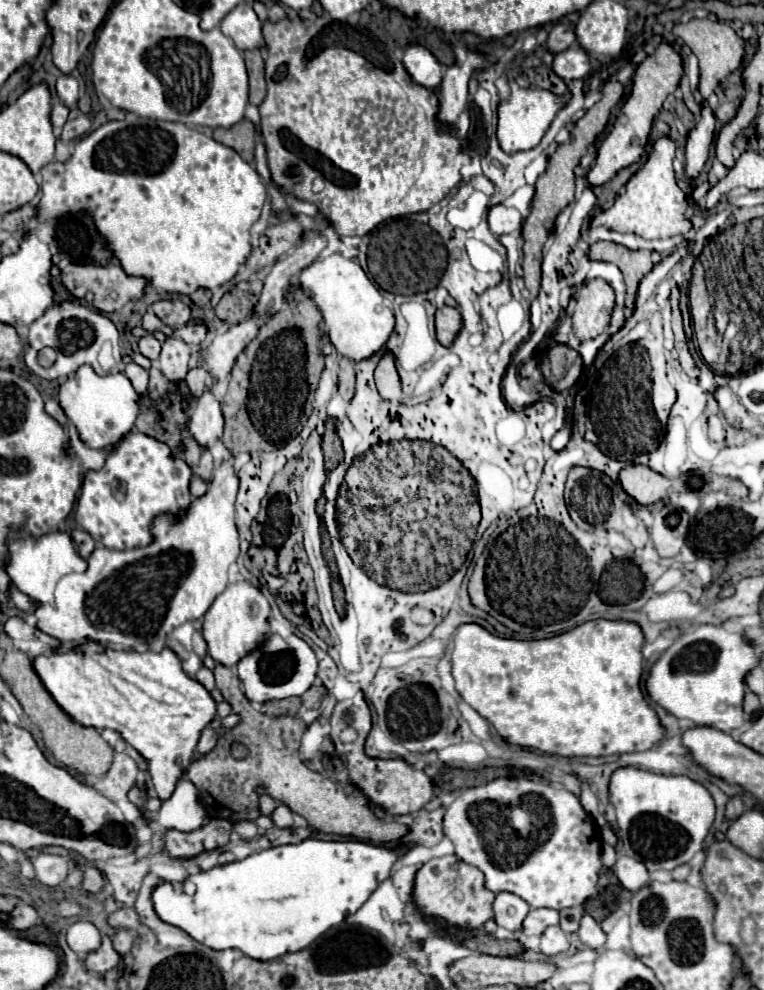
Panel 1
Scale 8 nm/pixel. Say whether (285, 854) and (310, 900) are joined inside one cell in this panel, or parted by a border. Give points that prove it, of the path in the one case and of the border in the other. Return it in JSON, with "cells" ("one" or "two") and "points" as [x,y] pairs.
{"cells":"one","points":[[309,877]]}

